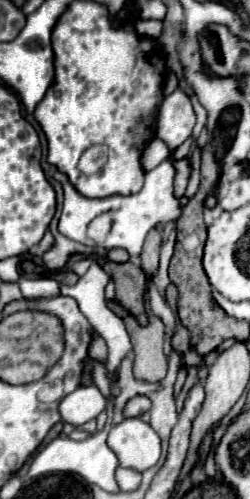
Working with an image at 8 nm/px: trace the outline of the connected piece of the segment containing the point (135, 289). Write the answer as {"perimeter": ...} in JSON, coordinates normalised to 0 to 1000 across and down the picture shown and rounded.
{"perimeter":[[[376,511],[376,519],[456,559],[472,607],[488,615],[512,615],[512,623],[552,639],[560,651],[584,651],[592,647],[584,619],[576,619],[584,547],[528,527],[456,527],[456,523],[440,523],[424,515],[392,515],[392,511]]]}

